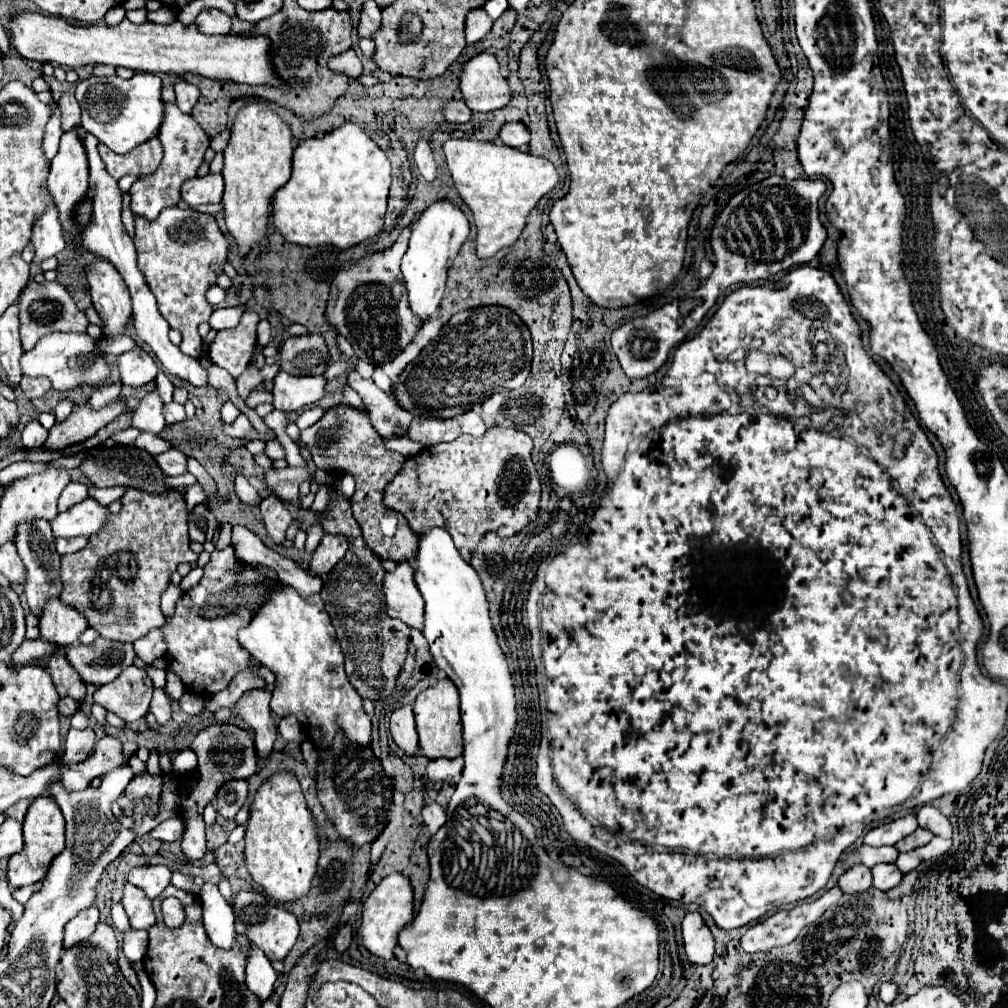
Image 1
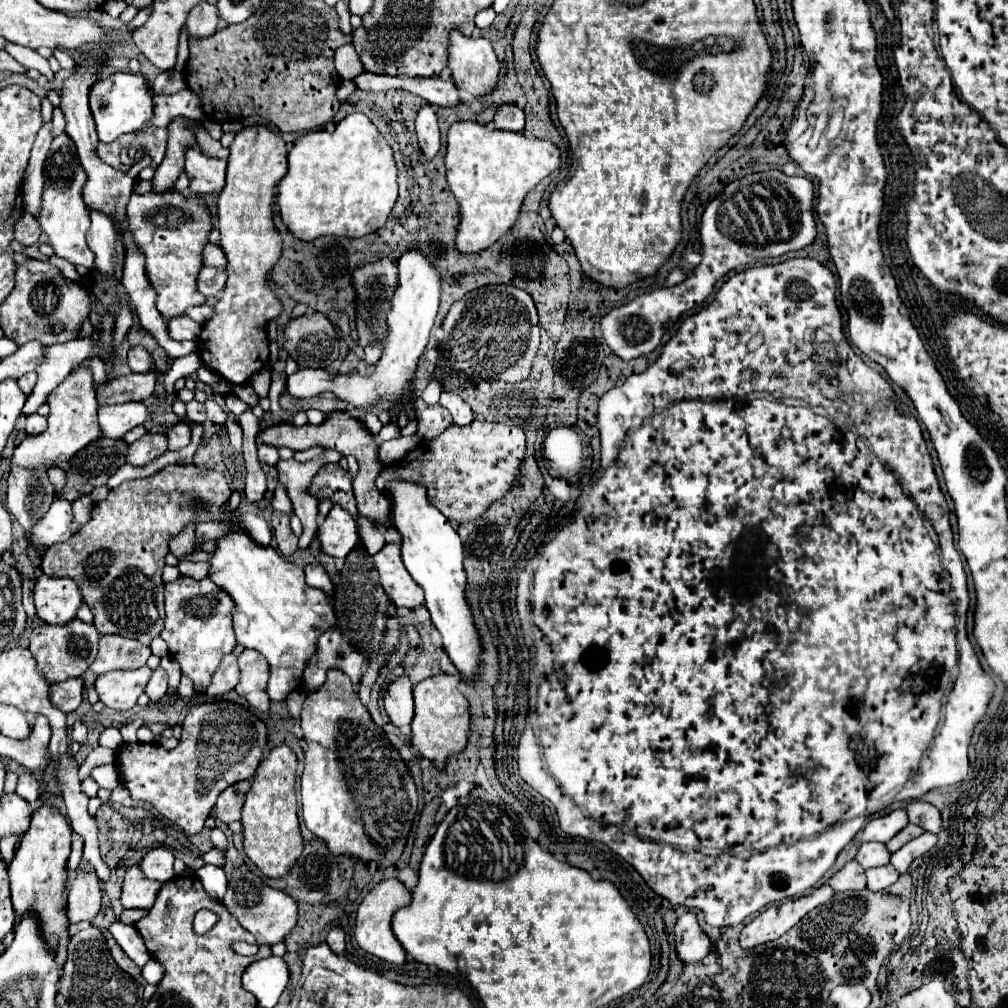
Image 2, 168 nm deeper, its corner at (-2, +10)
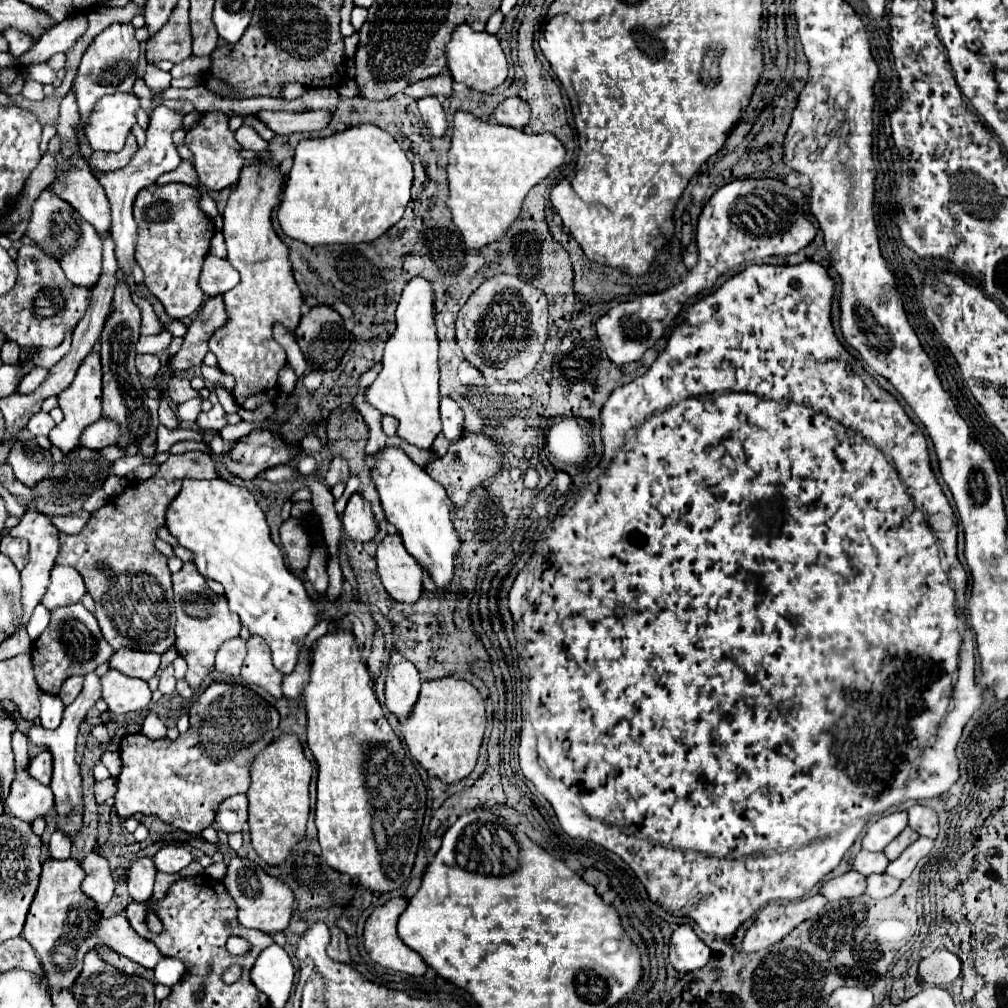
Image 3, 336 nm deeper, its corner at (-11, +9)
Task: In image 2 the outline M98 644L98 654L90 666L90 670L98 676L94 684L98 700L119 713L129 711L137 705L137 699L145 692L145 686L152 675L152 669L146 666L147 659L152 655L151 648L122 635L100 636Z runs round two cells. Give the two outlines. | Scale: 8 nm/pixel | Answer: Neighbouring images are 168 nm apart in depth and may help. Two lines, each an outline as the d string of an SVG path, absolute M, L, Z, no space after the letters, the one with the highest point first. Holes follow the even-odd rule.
M122 635L100 636L99 649L90 670L101 675L115 670L135 670L146 666L152 655L150 646L122 637Z
M148 666L135 670L115 670L98 675L94 688L99 701L121 713L133 709L137 699L145 692L145 686L152 675Z

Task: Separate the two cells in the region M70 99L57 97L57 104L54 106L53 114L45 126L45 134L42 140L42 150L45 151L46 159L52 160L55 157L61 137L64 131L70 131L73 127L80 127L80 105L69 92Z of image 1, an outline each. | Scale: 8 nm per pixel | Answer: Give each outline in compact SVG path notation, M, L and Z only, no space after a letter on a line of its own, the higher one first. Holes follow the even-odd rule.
M69 92L70 99L65 99L65 97L57 97L57 104L61 107L61 125L63 132L70 131L73 127L80 127L80 105L73 97L73 93Z
M56 104L53 109L53 114L51 114L45 126L45 134L42 140L42 150L45 151L46 159L48 160L52 160L55 157L64 133L61 125L61 116L61 107L59 104Z

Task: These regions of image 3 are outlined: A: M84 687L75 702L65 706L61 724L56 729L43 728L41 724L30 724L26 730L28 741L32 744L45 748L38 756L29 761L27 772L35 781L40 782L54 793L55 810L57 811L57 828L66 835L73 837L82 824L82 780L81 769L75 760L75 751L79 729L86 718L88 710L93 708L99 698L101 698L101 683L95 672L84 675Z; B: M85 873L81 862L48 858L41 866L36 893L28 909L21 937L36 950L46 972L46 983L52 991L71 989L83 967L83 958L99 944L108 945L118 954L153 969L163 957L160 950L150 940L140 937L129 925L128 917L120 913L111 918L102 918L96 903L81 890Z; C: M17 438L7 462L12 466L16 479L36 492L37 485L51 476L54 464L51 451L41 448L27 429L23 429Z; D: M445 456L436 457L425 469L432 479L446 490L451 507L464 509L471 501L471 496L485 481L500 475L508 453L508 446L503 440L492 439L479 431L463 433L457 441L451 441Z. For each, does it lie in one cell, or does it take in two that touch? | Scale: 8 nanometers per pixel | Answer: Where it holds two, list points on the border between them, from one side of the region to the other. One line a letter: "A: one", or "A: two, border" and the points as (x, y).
A: two, border (45, 748), (51, 756), (52, 765), (49, 785)
B: one
C: one
D: one

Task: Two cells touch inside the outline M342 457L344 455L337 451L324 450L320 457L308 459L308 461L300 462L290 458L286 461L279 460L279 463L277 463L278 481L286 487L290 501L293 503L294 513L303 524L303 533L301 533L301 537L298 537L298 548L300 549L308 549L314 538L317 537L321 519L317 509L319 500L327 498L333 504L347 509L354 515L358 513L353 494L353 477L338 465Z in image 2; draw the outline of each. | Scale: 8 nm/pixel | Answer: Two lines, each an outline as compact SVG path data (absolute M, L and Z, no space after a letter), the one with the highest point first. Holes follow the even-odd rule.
M324 450L320 457L300 462L294 458L279 460L277 463L278 481L287 489L295 515L303 524L303 533L298 537L298 548L308 549L317 537L321 516L317 509L319 500L309 491L313 477L321 467L329 463L339 464L343 454L334 450Z
M329 463L317 472L310 483L309 491L318 500L325 498L333 504L347 509L352 514L358 513L354 500L353 477L337 463Z

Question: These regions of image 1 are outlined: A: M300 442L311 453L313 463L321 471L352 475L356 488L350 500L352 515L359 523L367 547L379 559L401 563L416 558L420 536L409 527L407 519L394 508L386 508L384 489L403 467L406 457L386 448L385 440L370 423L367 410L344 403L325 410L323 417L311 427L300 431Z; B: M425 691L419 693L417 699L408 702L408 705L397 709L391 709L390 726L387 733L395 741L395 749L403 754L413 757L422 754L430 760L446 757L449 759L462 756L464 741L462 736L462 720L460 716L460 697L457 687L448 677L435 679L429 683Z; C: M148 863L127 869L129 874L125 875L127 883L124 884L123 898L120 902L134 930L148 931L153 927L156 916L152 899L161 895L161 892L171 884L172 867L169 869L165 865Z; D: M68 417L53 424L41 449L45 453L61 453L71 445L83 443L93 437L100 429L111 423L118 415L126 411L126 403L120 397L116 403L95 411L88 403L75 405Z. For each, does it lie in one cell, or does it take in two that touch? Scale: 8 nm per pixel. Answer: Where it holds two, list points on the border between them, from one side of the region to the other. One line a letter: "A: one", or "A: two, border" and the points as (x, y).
A: one
B: two, border (412, 703), (411, 708), (420, 753)
C: two, border (127, 882), (137, 886), (151, 900)
D: one

